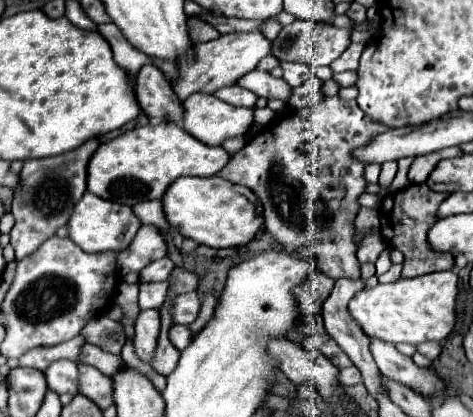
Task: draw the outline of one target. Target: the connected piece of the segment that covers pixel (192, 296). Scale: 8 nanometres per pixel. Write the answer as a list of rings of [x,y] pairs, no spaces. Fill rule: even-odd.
[[[186,292],[186,294],[180,294],[172,300],[172,306],[170,306],[170,316],[176,324],[192,324],[200,312],[200,294],[198,292]]]

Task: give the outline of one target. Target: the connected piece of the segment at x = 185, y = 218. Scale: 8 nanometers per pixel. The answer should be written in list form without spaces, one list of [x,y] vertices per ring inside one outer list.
[[[220,176],[210,178],[178,178],[162,198],[164,212],[170,224],[182,232],[182,236],[192,238],[196,244],[212,248],[234,248],[244,246],[258,230],[264,226],[262,204],[258,196],[246,188],[232,184]]]

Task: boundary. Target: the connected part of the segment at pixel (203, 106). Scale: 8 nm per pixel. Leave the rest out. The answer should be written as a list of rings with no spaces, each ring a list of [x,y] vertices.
[[[196,92],[184,100],[184,130],[208,146],[220,146],[226,138],[246,134],[252,126],[252,120],[254,120],[252,108],[238,108],[238,106],[226,104],[214,94]]]

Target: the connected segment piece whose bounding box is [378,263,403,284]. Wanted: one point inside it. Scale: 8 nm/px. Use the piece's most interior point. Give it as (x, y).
(394, 273)

